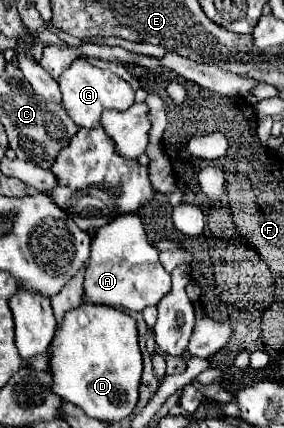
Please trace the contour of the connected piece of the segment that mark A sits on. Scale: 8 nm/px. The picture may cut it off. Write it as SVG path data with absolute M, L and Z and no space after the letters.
M121 215L95 231L91 245L91 259L85 269L85 295L83 295L85 303L143 311L147 305L157 305L159 299L165 295L165 291L169 291L169 273L159 263L159 251L149 245L143 223L139 221L137 215Z

